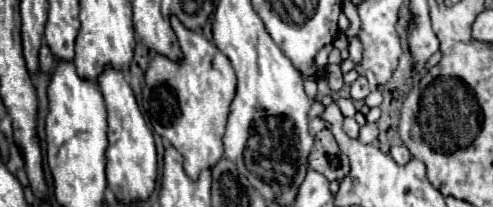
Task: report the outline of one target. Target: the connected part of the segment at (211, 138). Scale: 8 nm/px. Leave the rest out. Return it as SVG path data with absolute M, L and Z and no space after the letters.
M175 16L171 26L179 38L183 58L173 62L165 56L155 56L145 72L143 108L149 112L153 130L169 140L185 158L185 172L197 180L199 172L213 168L223 156L223 134L229 116L229 106L235 96L237 78L229 58L219 48L207 42L201 32L187 30Z

